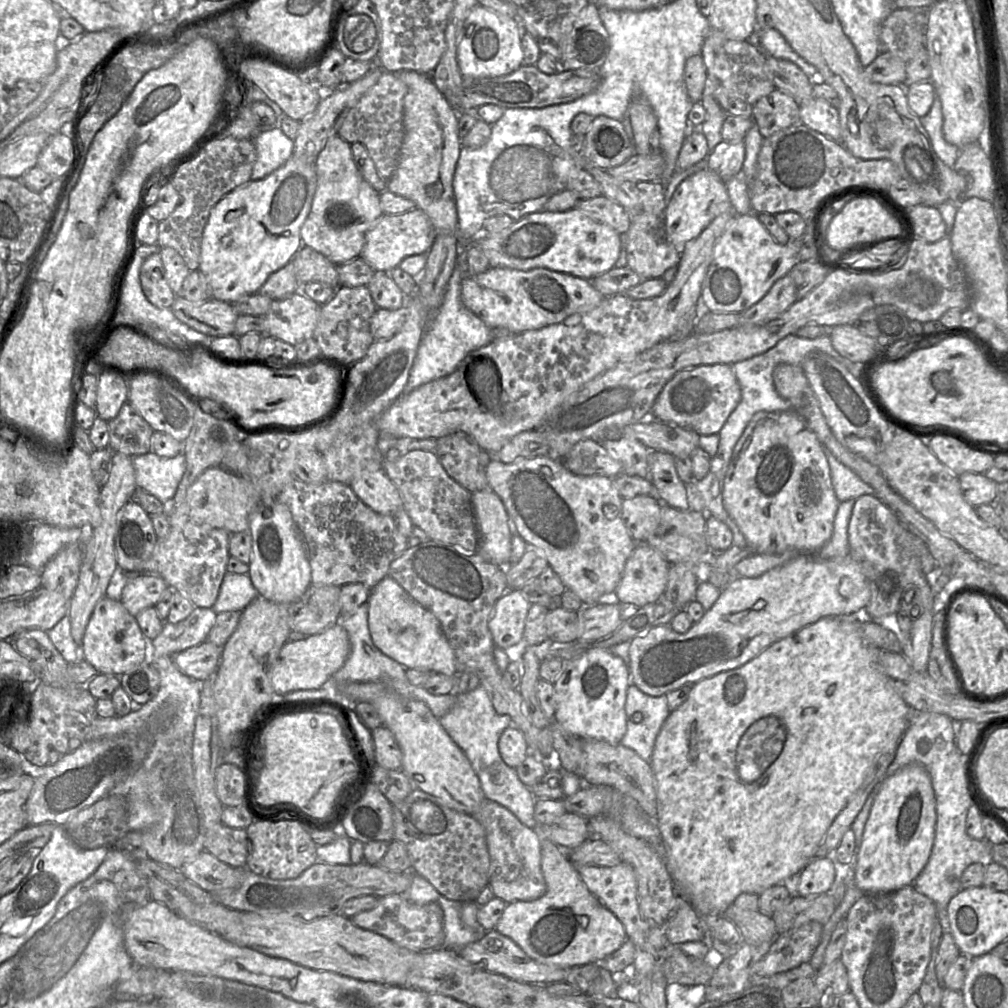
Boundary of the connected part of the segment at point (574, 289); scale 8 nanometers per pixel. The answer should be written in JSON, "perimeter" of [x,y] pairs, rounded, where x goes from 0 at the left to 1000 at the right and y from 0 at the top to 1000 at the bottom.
{"perimeter":[[[486,265],[479,271],[459,277],[457,289],[457,298],[463,307],[473,313],[487,326],[500,326],[507,331],[516,331],[556,320],[568,312],[587,308],[599,296],[588,285],[585,278],[543,266],[511,268],[501,265]]]}

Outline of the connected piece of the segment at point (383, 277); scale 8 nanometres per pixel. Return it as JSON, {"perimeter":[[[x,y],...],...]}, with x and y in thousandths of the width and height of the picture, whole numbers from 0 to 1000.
{"perimeter":[[[372,270],[365,281],[365,286],[374,306],[393,308],[400,305],[404,300],[404,295],[386,271]]]}

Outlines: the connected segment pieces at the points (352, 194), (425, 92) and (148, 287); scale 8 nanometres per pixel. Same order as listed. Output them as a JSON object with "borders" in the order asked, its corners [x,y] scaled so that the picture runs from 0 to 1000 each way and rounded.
{"borders":[[[[334,133],[327,136],[313,159],[314,187],[308,211],[298,227],[301,244],[321,253],[332,263],[357,255],[364,230],[381,213],[377,191],[355,170],[348,151],[348,143]]],[[[409,69],[391,72],[405,85],[405,91],[401,96],[402,134],[394,166],[384,180],[383,188],[409,198],[413,206],[424,212],[435,232],[453,232],[454,215],[448,182],[458,147],[454,112],[431,84],[428,73]]],[[[159,251],[146,255],[139,268],[139,280],[143,293],[156,306],[169,306],[175,293],[165,279],[165,270]]]]}

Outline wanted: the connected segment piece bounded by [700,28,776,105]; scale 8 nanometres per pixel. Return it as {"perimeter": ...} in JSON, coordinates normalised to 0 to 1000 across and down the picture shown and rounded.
{"perimeter":[[[705,28],[698,40],[694,55],[701,73],[709,75],[715,81],[723,97],[734,98],[747,104],[755,96],[770,88],[762,73],[760,54],[741,40],[727,40],[715,31]]]}

